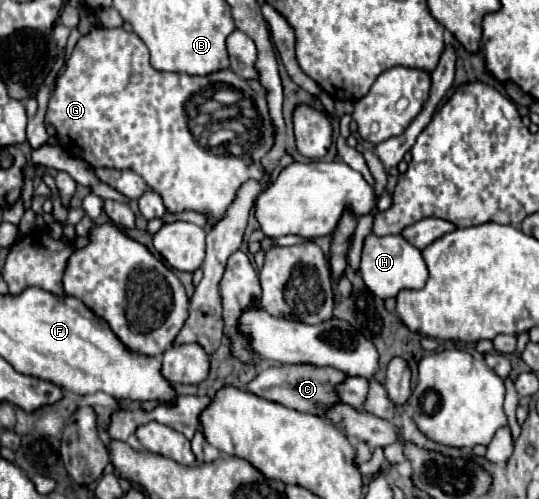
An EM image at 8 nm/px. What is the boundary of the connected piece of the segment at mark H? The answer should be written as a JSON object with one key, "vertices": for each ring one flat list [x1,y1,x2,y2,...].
{"vertices":[[367,236,363,246,363,258,361,258,361,276,365,286,379,298,393,298,401,290,417,290,423,288,427,282,427,264,421,256,421,250,409,244,403,236]]}

